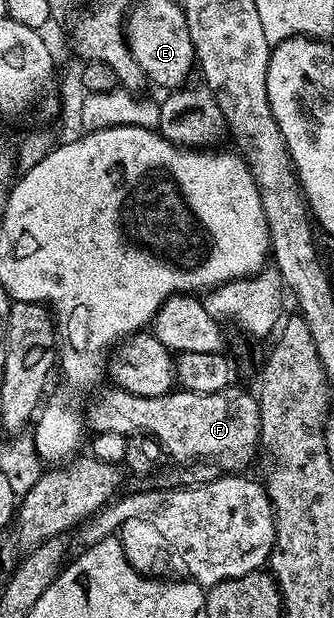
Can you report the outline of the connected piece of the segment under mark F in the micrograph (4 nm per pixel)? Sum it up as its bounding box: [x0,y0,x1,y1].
[86,389,260,464]

